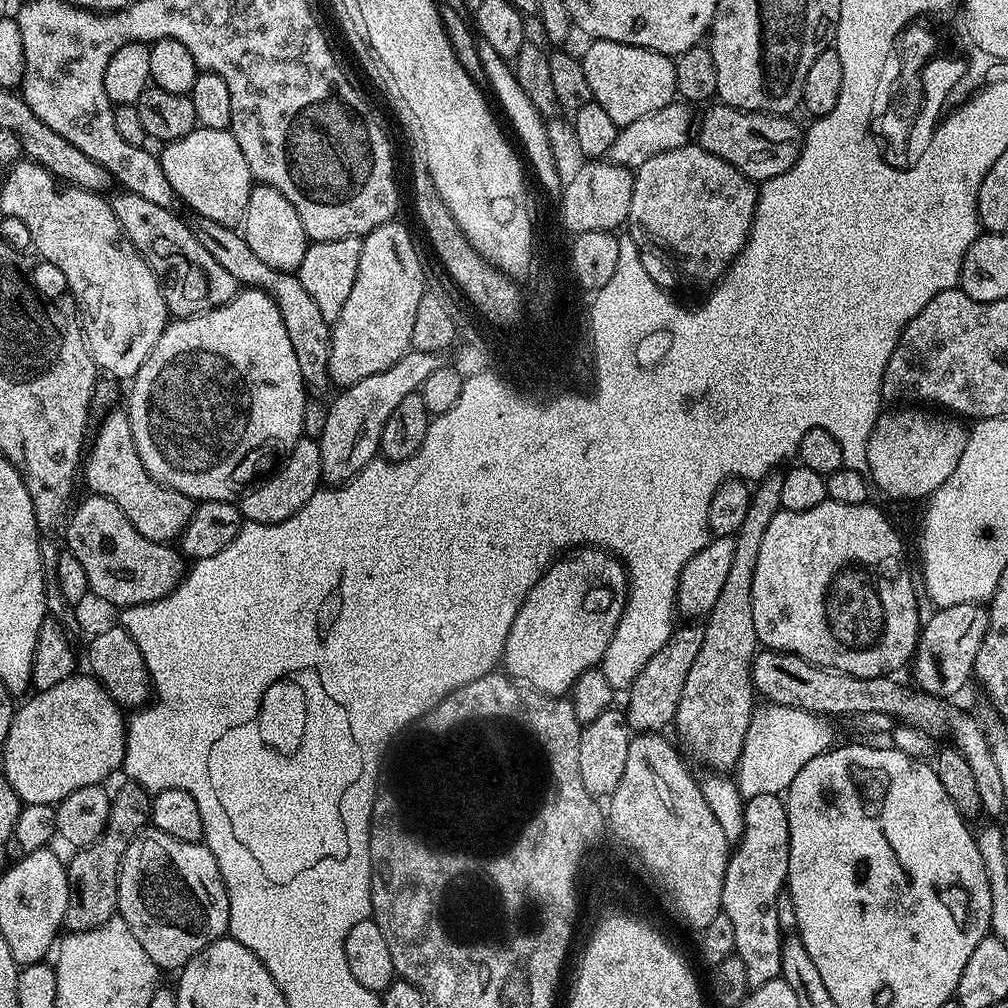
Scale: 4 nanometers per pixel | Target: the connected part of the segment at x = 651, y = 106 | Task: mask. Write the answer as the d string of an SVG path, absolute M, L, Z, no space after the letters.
M592 40L589 48L582 55L582 63L586 74L586 81L590 84L592 99L618 126L634 122L650 114L654 110L662 110L662 106L673 103L676 91L676 66L671 56L663 56L649 48L639 48L629 44L619 44L609 40Z

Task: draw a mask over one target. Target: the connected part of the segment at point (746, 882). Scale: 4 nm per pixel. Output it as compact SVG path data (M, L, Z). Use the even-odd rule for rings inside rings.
M754 794L747 797L744 805L744 833L739 844L731 849L728 858L720 906L722 912L729 915L730 920L734 922L735 955L740 956L746 966L746 982L749 989L758 988L781 975L784 940L778 926L776 909L778 896L786 888L789 858L790 826L787 803L777 794Z

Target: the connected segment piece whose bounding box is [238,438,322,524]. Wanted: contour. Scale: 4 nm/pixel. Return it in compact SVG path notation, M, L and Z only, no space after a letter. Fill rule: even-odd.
M302 438L296 444L287 449L288 457L280 464L280 469L273 474L269 480L261 482L257 488L252 488L241 500L238 500L238 507L241 516L245 521L254 524L281 524L286 518L290 518L321 487L322 477L322 454L319 443L315 439Z

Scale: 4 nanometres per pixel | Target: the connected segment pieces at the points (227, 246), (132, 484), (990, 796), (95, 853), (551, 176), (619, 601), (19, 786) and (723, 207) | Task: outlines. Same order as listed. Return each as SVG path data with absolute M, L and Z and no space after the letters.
M193 215L191 219L192 233L198 242L202 242L202 246L206 246L206 250L210 250L210 254L214 254L214 262L218 262L218 266L230 274L232 281L240 286L261 288L276 303L286 326L286 334L290 334L290 346L294 346L294 355L298 358L298 370L302 370L305 389L312 393L324 392L330 388L328 359L332 349L332 330L326 318L322 318L318 306L310 299L310 294L306 294L306 286L302 286L299 275L266 266L266 262L262 262L262 258L250 250L243 235L235 227L219 224L205 216Z
M127 411L105 414L96 437L93 440L91 437L82 464L82 484L83 480L91 495L110 498L110 502L114 502L114 506L118 506L118 510L130 518L130 526L134 526L142 538L150 538L150 542L168 544L175 541L192 517L193 500L186 494L158 483L146 466L142 466L142 458L138 458L138 450L134 446L134 434L130 430Z
M760 650L752 662L752 687L760 692L771 703L788 705L791 708L806 709L817 715L831 716L830 714L863 714L883 712L894 719L921 730L923 733L934 736L942 732L952 735L951 743L970 762L970 770L974 774L974 782L978 786L978 798L981 809L992 816L1000 816L1006 807L1002 796L1002 781L998 765L994 763L994 754L990 750L990 742L986 742L984 725L968 712L955 708L955 703L943 697L928 695L924 692L903 688L892 681L891 675L851 676L833 668L823 668L817 664L806 662L789 652L774 652Z
M123 781L123 785L111 797L111 810L102 835L90 847L79 849L67 863L69 900L64 915L65 927L71 932L85 932L95 926L104 925L113 919L119 911L118 882L120 881L121 860L129 849L130 842L147 827L151 817L151 797L136 781Z
M479 39L477 41L477 52L478 56L480 56L482 68L484 68L484 72L487 74L489 89L493 90L497 100L504 108L507 118L512 122L512 126L516 130L517 136L521 139L520 142L524 146L524 150L541 186L553 198L559 197L563 193L563 186L554 164L554 156L552 156L549 144L545 119L534 107L530 98L526 96L524 90L522 90L520 84L517 82L513 67L506 60L502 59L500 55L495 53L488 42Z
M584 546L561 555L526 594L506 638L503 671L548 696L571 693L578 677L609 655L627 600L628 569L611 552Z
M80 675L29 695L25 704L17 707L14 726L2 741L2 774L25 805L57 805L82 786L103 785L104 779L124 763L125 713L95 676Z
M689 142L683 144L681 148L666 150L662 154L654 154L654 158L650 158L650 162L642 162L642 166L635 169L632 177L632 197L630 198L630 210L628 211L626 228L632 239L641 245L647 246L647 244L653 244L654 247L661 248L664 252L669 252L676 259L677 266L690 279L712 280L711 282L716 282L724 275L727 268L732 265L733 260L736 259L736 256L743 250L745 242L748 241L748 235L752 232L752 223L754 222L757 195L757 185L749 180L747 176L742 175L734 166L730 166L730 162L726 162L722 158L710 154L705 148L701 148L699 143Z

